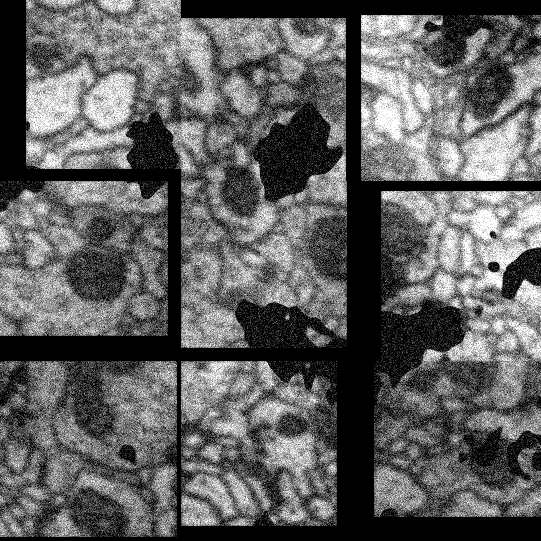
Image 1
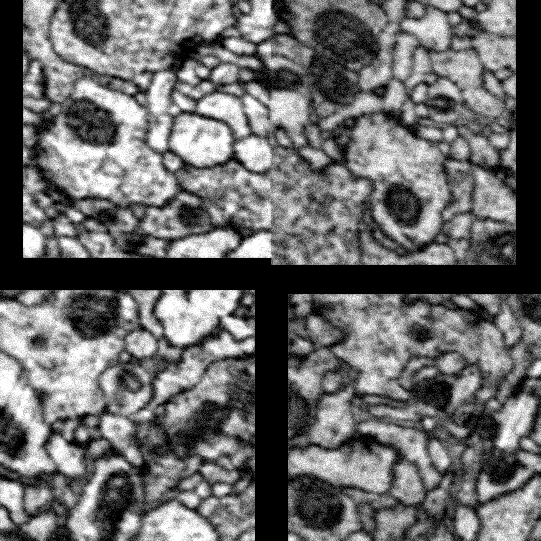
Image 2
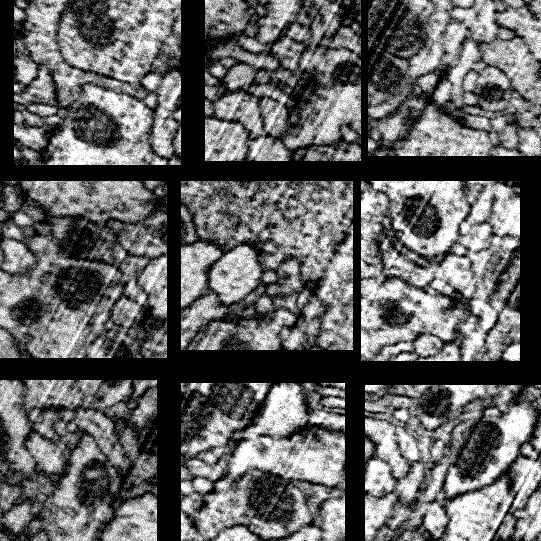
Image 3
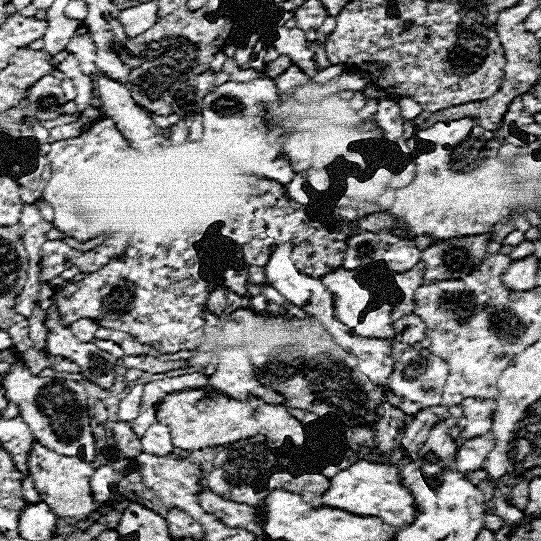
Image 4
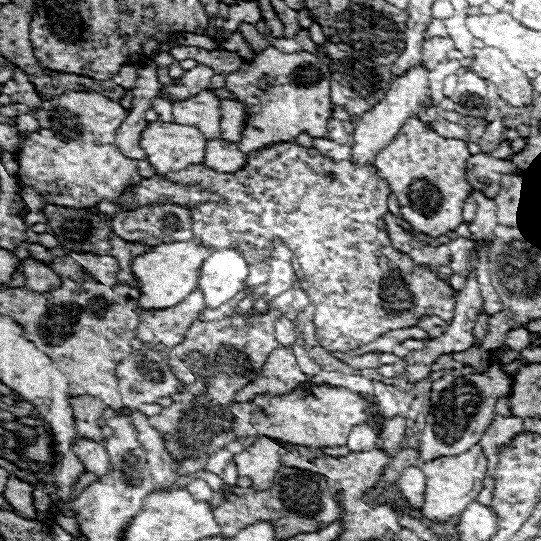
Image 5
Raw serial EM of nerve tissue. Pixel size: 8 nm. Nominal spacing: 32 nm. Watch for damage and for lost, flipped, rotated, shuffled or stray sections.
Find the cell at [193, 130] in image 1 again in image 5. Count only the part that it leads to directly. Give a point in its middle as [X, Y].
[19, 494]

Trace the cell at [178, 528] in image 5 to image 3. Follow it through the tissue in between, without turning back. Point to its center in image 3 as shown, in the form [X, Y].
[139, 525]

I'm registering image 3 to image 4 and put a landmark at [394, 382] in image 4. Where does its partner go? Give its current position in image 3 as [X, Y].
[130, 387]

